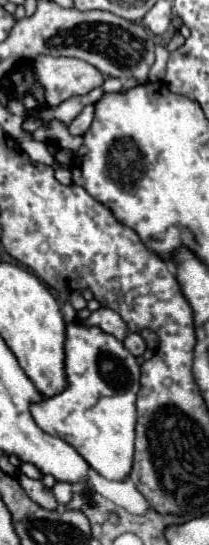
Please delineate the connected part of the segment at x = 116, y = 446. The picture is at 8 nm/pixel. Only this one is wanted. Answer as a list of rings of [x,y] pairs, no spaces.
[[[73,320],[65,330],[67,386],[55,396],[31,404],[31,416],[41,430],[63,438],[83,460],[107,480],[125,480],[133,466],[135,448],[135,398],[139,392],[139,364],[121,340]]]

